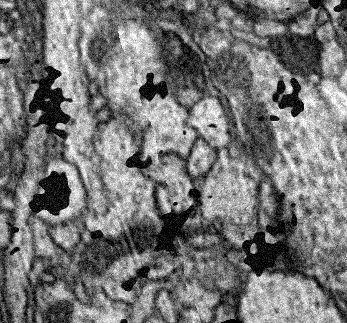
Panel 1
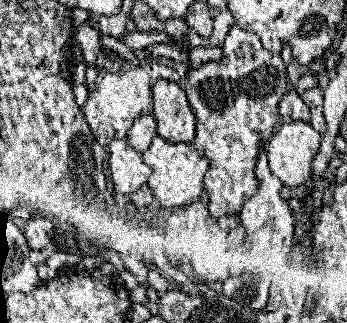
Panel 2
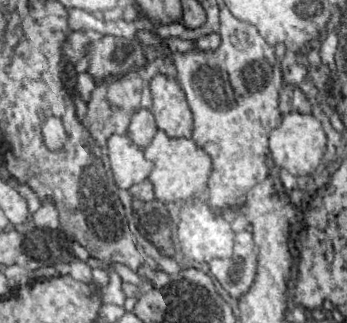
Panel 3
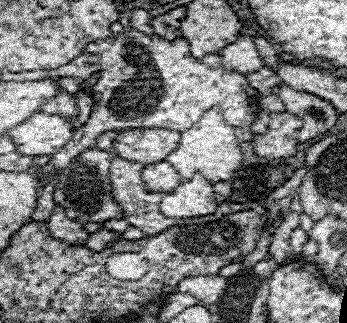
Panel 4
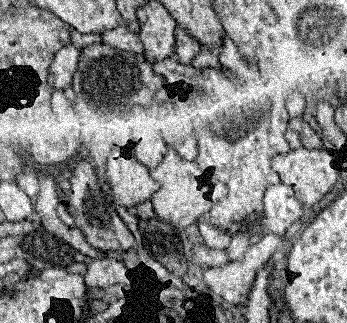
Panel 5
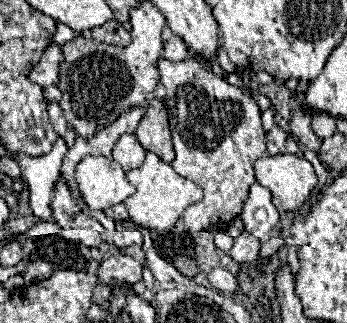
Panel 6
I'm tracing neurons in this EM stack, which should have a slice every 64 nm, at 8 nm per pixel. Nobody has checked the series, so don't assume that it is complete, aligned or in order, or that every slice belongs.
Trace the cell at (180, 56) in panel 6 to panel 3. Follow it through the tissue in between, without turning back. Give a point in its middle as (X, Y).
(194, 14)

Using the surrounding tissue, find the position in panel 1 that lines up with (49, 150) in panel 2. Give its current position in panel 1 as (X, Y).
(290, 127)

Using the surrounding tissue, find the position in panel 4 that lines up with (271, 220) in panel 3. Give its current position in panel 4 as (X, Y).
(276, 69)

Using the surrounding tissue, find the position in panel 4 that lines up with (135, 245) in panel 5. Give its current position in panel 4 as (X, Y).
(255, 207)

